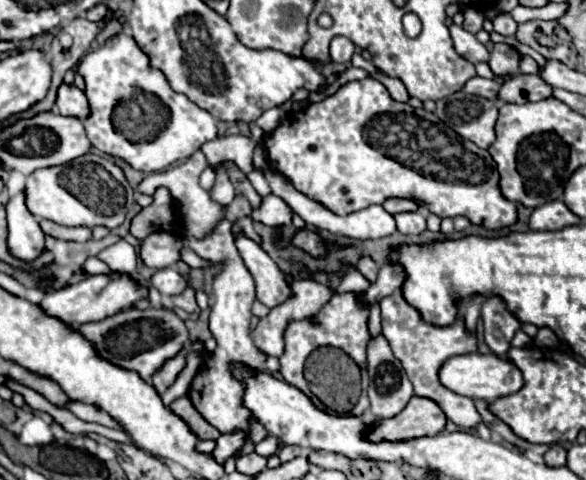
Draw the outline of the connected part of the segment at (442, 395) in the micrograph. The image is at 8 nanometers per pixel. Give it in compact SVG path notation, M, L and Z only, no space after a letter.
M394 291L392 295L384 297L380 301L380 307L382 307L382 335L388 339L388 343L392 347L392 353L402 361L402 365L408 373L408 379L414 385L414 393L440 403L446 417L452 419L458 427L464 427L464 429L476 427L480 423L480 413L476 411L474 401L470 397L462 397L462 395L456 395L454 391L448 391L440 383L440 377L438 377L440 367L450 357L478 351L476 331L466 329L462 315L458 315L456 321L452 325L446 325L446 327L426 323L422 319L420 311L416 311L412 305L408 305L402 291Z

